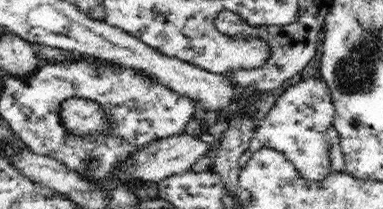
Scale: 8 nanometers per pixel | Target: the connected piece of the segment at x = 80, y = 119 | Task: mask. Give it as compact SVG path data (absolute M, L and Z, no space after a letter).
M71 99L62 104L61 116L64 123L77 134L99 132L105 128L105 117L101 107L93 101Z

